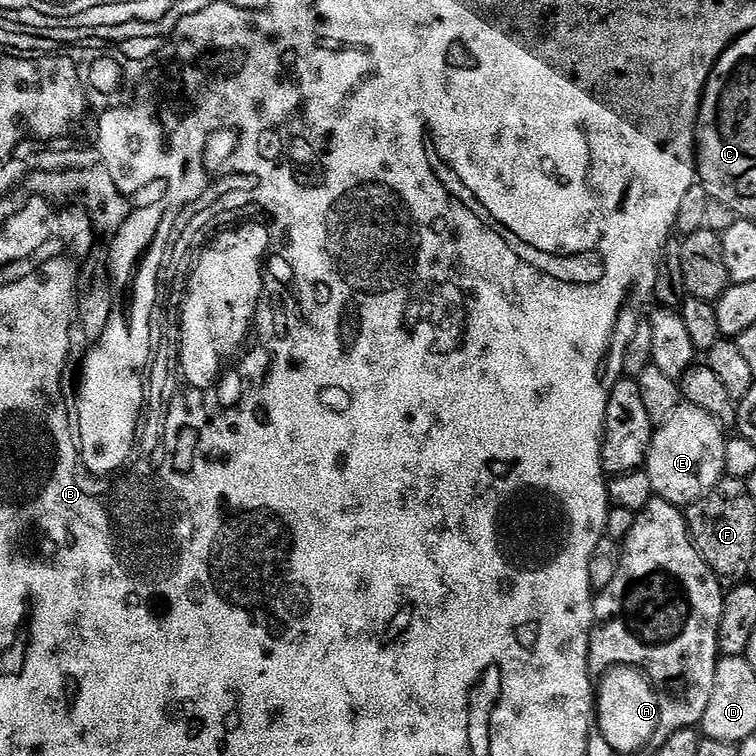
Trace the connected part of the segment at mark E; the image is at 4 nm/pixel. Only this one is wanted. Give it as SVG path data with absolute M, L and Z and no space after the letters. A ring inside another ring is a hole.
M684 402L679 408L666 418L664 424L659 425L653 431L652 444L648 447L648 458L646 461L646 471L652 491L657 497L677 506L687 506L694 503L698 498L702 498L719 480L725 479L726 473L726 433L714 417L706 410L698 406Z

